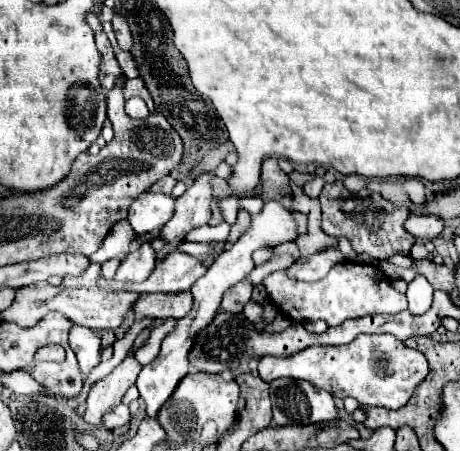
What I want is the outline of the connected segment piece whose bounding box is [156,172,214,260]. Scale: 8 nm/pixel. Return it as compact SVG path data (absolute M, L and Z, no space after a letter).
M214 172L200 174L190 184L190 188L176 200L174 216L160 230L160 236L164 240L168 240L168 248L164 248L156 254L158 260L162 260L168 252L172 252L192 228L198 228L198 226L204 226L210 222L210 218L212 218L210 206L214 202L212 178L214 178Z

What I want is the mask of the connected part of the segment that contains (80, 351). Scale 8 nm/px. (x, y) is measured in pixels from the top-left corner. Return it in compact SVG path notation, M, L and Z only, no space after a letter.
M74 324L70 330L70 348L76 354L80 372L84 376L88 376L100 364L100 350L102 350L100 338L96 338L96 334L92 334L90 328Z

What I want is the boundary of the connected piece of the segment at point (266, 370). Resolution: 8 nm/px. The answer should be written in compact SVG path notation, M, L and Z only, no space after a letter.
M360 334L344 346L310 346L290 358L262 356L258 372L264 382L286 376L298 378L312 382L320 390L328 390L336 398L352 396L360 404L396 410L412 398L416 386L428 376L428 362L422 352L404 346L404 342L390 334Z

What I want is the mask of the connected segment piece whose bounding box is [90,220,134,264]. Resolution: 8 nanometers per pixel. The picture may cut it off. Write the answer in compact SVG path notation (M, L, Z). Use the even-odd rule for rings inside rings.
M122 220L118 224L114 224L114 228L108 232L108 236L104 238L98 252L94 252L90 256L90 262L104 264L110 258L124 258L130 252L132 238L134 238L134 232L132 232L128 220Z

